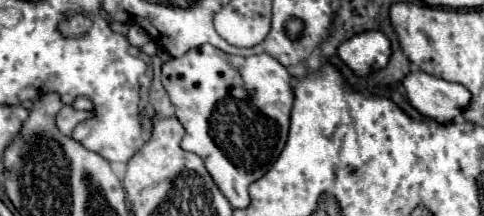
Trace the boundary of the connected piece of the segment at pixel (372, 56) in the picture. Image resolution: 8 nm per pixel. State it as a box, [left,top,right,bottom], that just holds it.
[338,31,390,77]

